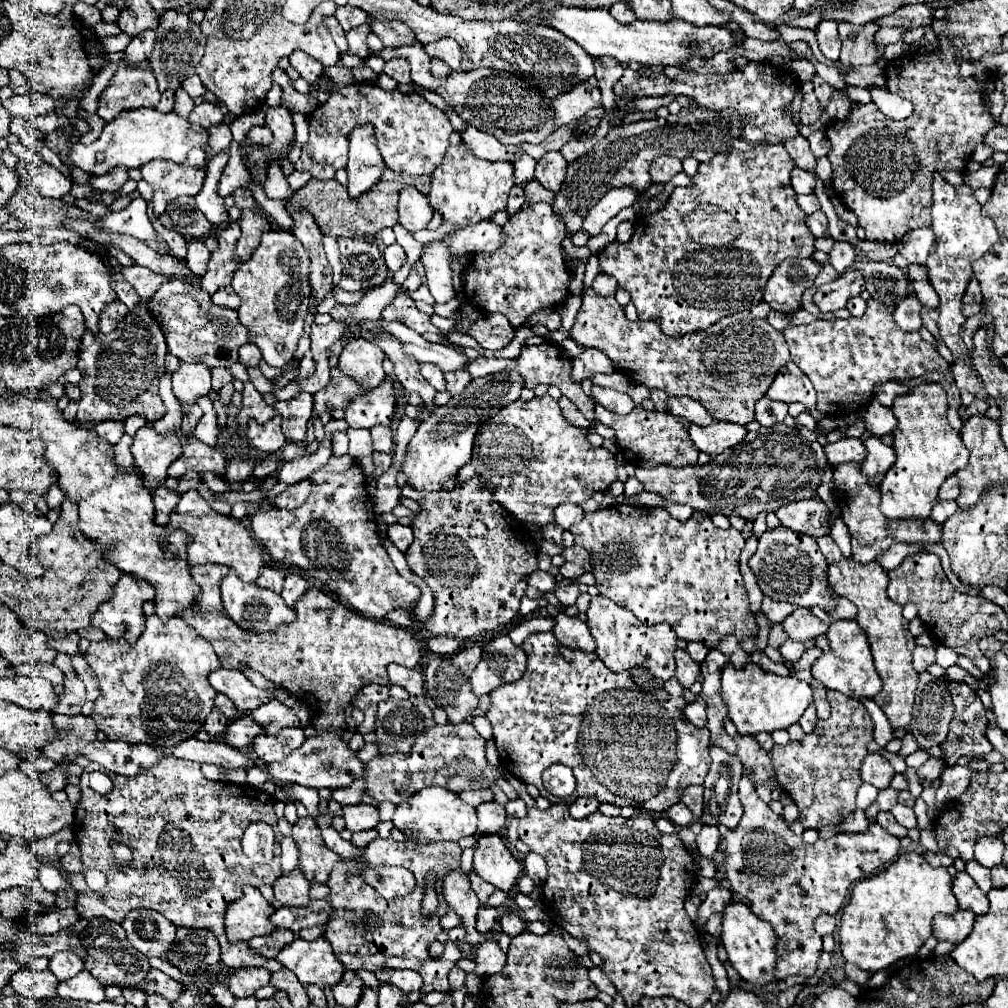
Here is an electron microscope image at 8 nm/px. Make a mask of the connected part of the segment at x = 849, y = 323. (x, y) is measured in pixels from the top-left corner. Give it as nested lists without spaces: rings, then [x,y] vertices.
[[[868,300],[868,308],[864,312],[864,316],[860,318],[848,318],[848,320],[816,320],[808,325],[788,326],[784,328],[784,338],[788,342],[790,348],[790,358],[792,362],[812,380],[816,394],[818,394],[818,402],[816,402],[816,410],[820,410],[824,416],[844,416],[852,410],[860,410],[854,406],[866,404],[868,398],[872,396],[872,388],[876,384],[888,382],[892,378],[898,380],[910,380],[910,378],[918,378],[922,376],[926,370],[940,370],[946,372],[948,362],[938,354],[938,350],[920,338],[920,332],[904,332],[894,316],[886,310],[886,304],[880,304],[876,300]]]

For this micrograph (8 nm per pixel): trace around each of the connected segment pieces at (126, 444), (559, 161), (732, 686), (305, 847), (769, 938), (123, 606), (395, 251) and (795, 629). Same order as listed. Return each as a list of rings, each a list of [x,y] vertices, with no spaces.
[[[124,434],[122,440],[114,446],[114,458],[116,458],[118,466],[124,466],[124,468],[134,466],[134,458],[130,454],[130,444],[132,444],[132,436]]]
[[[548,152],[544,158],[538,160],[534,180],[538,180],[546,190],[560,190],[564,184],[564,172],[568,168],[568,162],[562,158],[560,152]]]
[[[726,664],[722,670],[722,698],[728,708],[730,720],[736,724],[740,734],[774,732],[778,728],[790,728],[800,720],[804,710],[812,704],[812,688],[792,676],[778,676],[764,672],[756,664],[748,664],[740,670]]]
[[[304,818],[294,824],[292,838],[300,850],[300,866],[306,880],[324,884],[332,872],[332,866],[340,862],[340,858],[324,846],[320,828],[316,826],[314,818]]]
[[[728,902],[722,912],[722,934],[720,942],[724,944],[728,952],[728,960],[734,966],[734,970],[742,976],[742,980],[764,986],[774,982],[774,964],[776,964],[776,950],[774,950],[774,930],[768,922],[762,922],[758,916],[752,914],[752,910],[742,902]]]
[[[122,574],[114,584],[108,602],[100,604],[98,612],[92,616],[94,624],[106,632],[108,638],[126,638],[134,642],[144,632],[144,602],[154,600],[154,590],[150,584]]]
[[[400,244],[388,246],[388,248],[384,250],[384,260],[386,260],[386,264],[388,264],[388,268],[390,268],[392,272],[400,270],[402,264],[404,264],[404,250],[402,250],[402,246],[400,246]]]
[[[794,608],[794,612],[782,622],[784,632],[790,640],[814,640],[816,636],[824,636],[828,630],[828,624],[818,620],[810,610],[806,608]]]

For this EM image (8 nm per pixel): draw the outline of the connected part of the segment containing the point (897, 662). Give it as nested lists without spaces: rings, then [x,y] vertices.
[[[852,558],[840,560],[838,564],[832,564],[828,568],[828,582],[834,590],[834,594],[848,598],[858,608],[856,622],[862,626],[862,630],[868,636],[874,666],[884,682],[884,688],[880,694],[874,696],[874,702],[882,708],[882,712],[888,716],[894,730],[906,728],[912,718],[912,706],[914,706],[914,692],[918,684],[918,674],[912,668],[912,650],[916,648],[914,636],[908,630],[908,620],[902,616],[902,606],[892,602],[886,594],[888,586],[888,574],[878,562],[860,564]]]

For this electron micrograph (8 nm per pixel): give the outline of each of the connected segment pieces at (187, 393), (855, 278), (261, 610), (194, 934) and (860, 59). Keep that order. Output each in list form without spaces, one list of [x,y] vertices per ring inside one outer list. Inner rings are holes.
[[[180,362],[178,372],[172,376],[172,392],[178,398],[180,406],[188,414],[188,406],[196,404],[196,398],[208,396],[212,392],[210,370],[204,364]]]
[[[846,270],[834,282],[820,286],[818,292],[812,296],[812,302],[820,308],[822,314],[828,314],[846,308],[846,302],[854,296],[860,296],[862,290],[864,290],[862,274],[856,270]]]
[[[232,570],[222,580],[220,590],[222,590],[222,600],[224,600],[224,608],[226,608],[228,618],[232,618],[242,630],[248,630],[248,632],[274,632],[278,626],[290,624],[290,622],[296,620],[294,610],[286,606],[286,602],[282,600],[280,594],[276,594],[272,590],[266,590],[266,588],[260,588],[254,582],[246,584]]]
[[[178,928],[176,930],[176,940],[168,950],[168,962],[176,966],[180,972],[206,972],[212,970],[210,966],[220,964],[220,946],[218,940],[210,930],[188,930],[188,928]]]
[[[874,22],[864,26],[852,26],[852,24],[838,24],[838,33],[842,40],[842,52],[840,62],[860,66],[860,64],[876,64],[882,60],[878,56],[878,50],[874,46],[874,34],[880,30]]]

